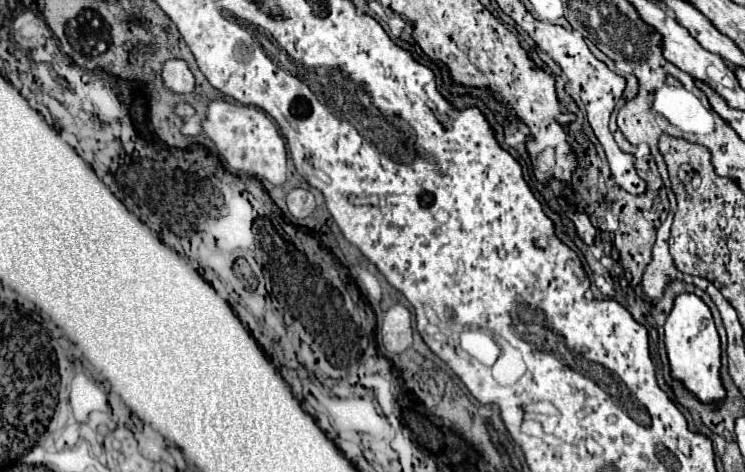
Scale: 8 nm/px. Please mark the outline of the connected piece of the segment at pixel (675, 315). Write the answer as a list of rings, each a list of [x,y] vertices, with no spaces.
[[[681,294],[675,298],[673,310],[665,324],[665,348],[671,364],[673,380],[681,382],[699,402],[721,408],[727,398],[727,390],[721,380],[721,346],[719,334],[713,324],[711,310],[695,294]]]

